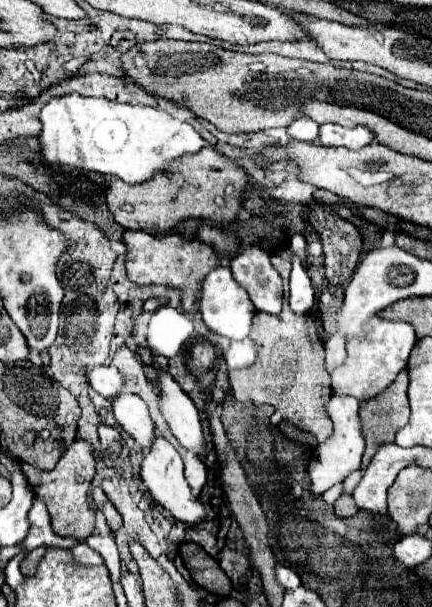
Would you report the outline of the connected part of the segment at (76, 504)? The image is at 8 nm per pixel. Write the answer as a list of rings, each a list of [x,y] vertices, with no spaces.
[[[75,441],[59,459],[57,467],[51,471],[41,471],[37,467],[31,467],[29,463],[21,463],[21,471],[25,473],[35,497],[47,505],[51,527],[59,537],[73,537],[77,541],[85,541],[93,533],[95,511],[87,505],[87,489],[95,475],[95,457],[93,447],[87,441]]]

